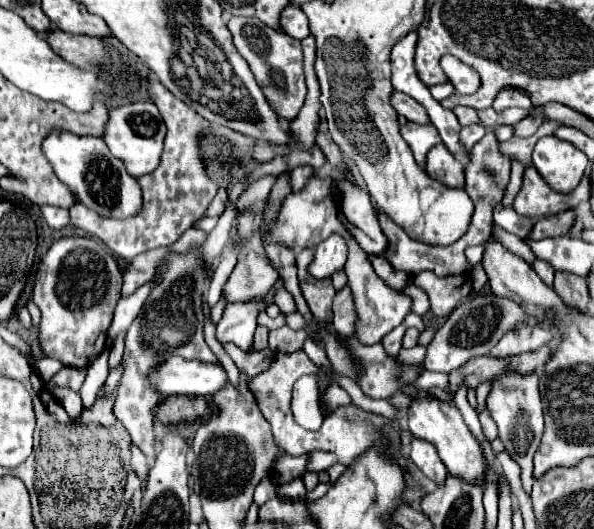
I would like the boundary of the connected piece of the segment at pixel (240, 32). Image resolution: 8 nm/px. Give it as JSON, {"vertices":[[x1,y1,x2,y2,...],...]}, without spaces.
{"vertices":[[231,16,227,22,229,30,233,32,233,44,237,52,247,60,259,88,263,88,263,94,267,96,267,102,271,108,279,112,285,120,293,120,303,102,305,102,305,78,303,78,303,52,301,42,287,36,285,32,277,32,269,26,265,26,257,18,235,18]]}

